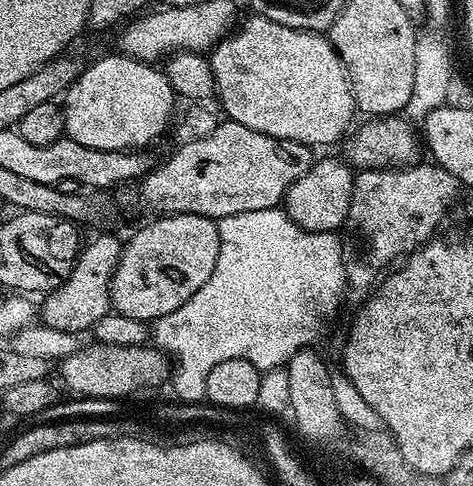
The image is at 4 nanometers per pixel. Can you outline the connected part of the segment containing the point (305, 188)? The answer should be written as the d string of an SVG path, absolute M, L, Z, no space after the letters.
M317 157L311 168L302 176L298 176L298 180L294 180L294 184L290 184L286 192L283 209L288 211L288 215L299 226L310 232L331 234L339 231L339 226L343 227L348 221L356 174L353 167L343 157L340 158Z

